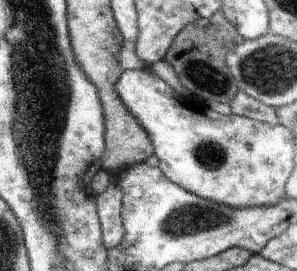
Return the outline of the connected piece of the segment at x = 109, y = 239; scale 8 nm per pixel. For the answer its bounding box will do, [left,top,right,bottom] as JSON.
[96,163,134,249]

